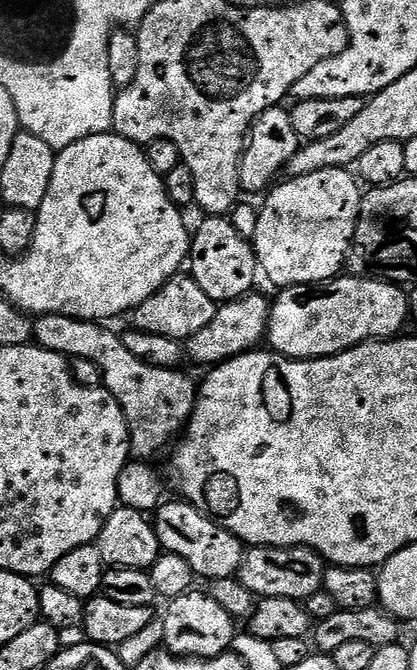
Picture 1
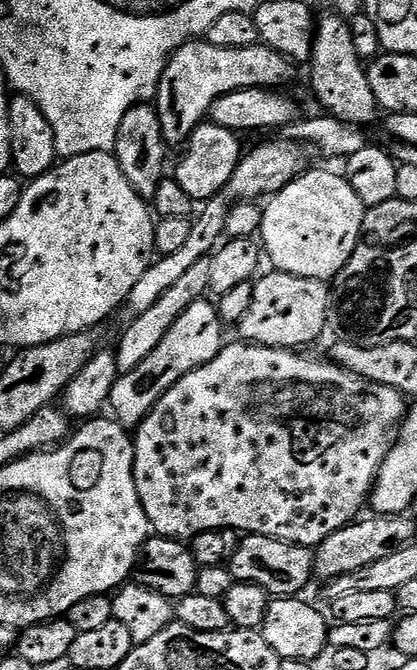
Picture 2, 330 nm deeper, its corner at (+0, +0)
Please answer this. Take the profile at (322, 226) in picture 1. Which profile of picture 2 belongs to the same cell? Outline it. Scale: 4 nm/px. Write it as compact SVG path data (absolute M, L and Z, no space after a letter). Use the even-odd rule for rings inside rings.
M305 171L304 175L292 180L282 191L275 193L267 201L268 205L266 203L263 205L264 217L260 223L258 236L262 241L263 255L267 259L268 256L272 259L271 267L275 271L294 274L298 278L314 278L330 282L340 273L342 266L350 262L360 242L360 231L366 209L358 194L354 194L347 179L339 171L336 172Z

